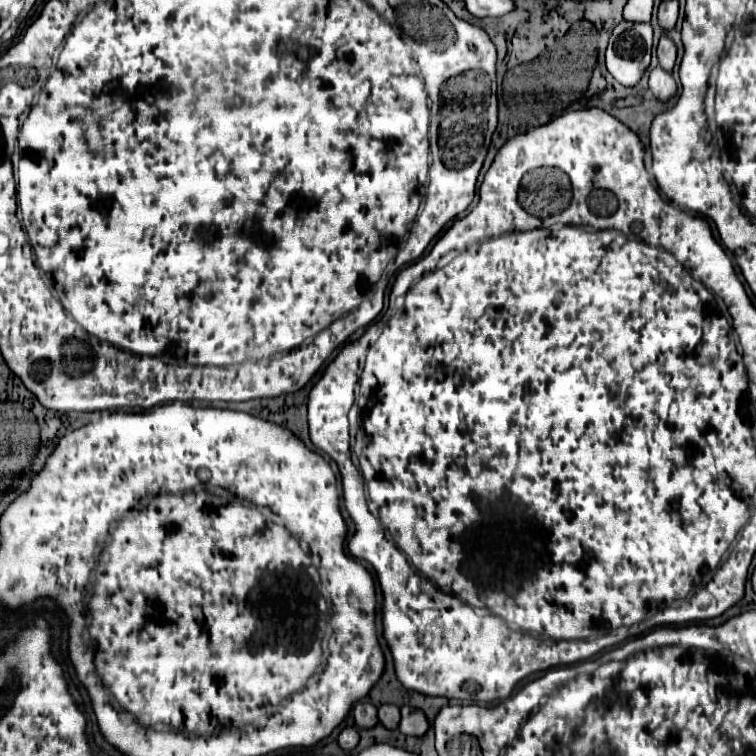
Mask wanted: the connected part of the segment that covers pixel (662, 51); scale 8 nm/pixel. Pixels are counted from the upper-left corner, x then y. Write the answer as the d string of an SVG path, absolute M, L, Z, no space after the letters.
M664 34L660 38L660 44L658 44L658 60L660 60L660 66L664 70L672 72L674 62L676 62L676 44L674 44L674 40L668 34Z

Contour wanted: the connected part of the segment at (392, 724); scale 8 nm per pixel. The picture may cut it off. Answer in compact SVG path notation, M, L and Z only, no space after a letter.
M384 704L378 708L378 718L380 718L380 724L394 730L400 724L400 708L392 706L392 704Z

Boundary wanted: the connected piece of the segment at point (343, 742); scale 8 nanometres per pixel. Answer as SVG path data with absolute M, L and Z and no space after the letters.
M344 728L338 736L338 744L342 750L352 750L358 744L358 740L360 740L360 736L358 736L356 728Z

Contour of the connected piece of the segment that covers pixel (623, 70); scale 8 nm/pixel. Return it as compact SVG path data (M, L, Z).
M626 22L614 26L606 48L606 68L622 86L636 86L650 64L652 24Z

